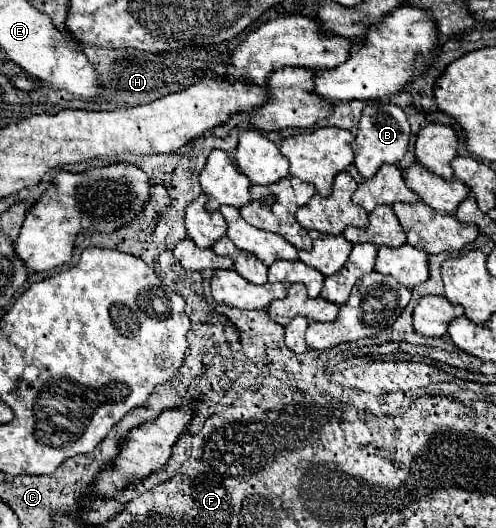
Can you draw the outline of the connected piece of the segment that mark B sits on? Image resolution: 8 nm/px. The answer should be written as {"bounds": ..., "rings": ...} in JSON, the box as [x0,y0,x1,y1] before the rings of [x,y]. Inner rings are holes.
{"bounds":[352,105,410,179],"rings":[[[368,105],[362,111],[360,123],[358,123],[358,133],[352,143],[354,149],[354,165],[358,173],[364,179],[370,179],[380,165],[384,163],[398,163],[406,151],[408,151],[408,139],[410,139],[410,125],[406,121],[406,115],[400,107],[396,105]]]}

